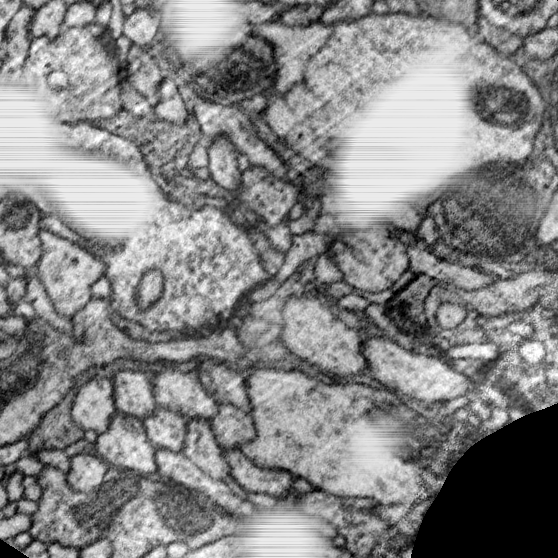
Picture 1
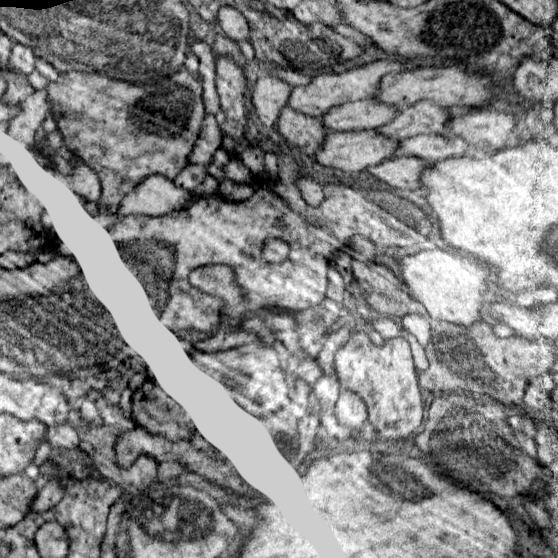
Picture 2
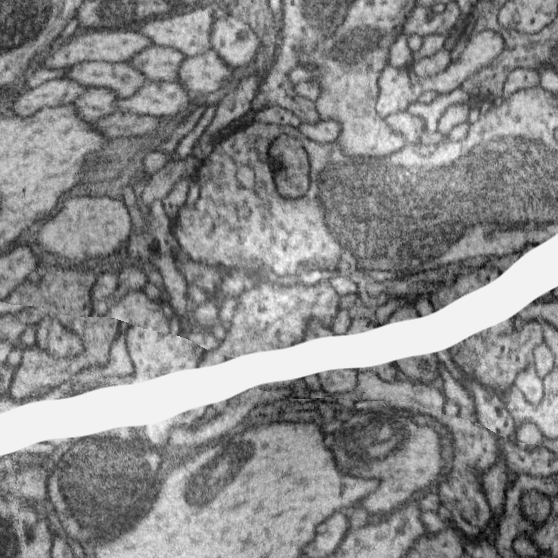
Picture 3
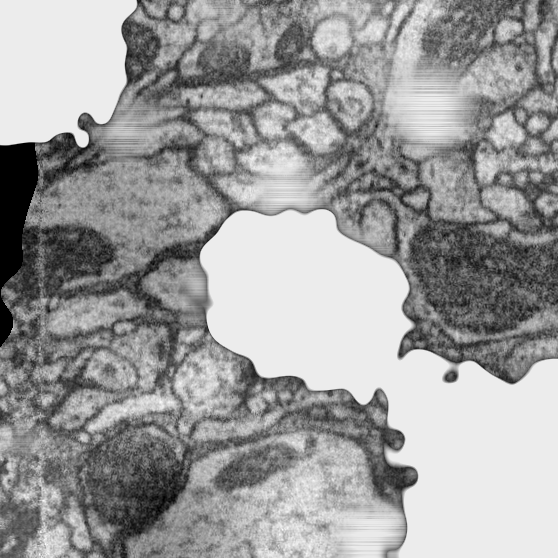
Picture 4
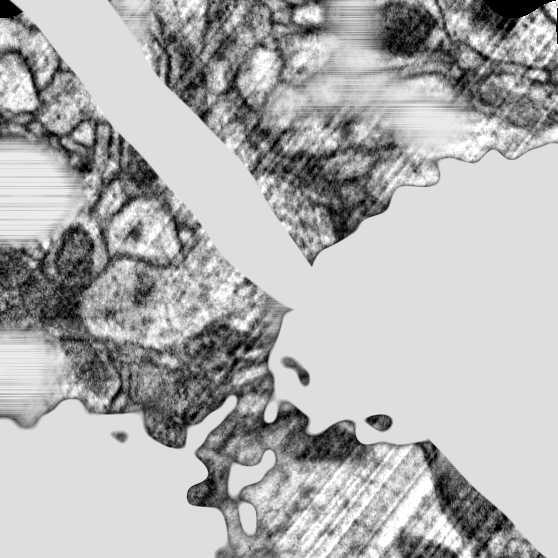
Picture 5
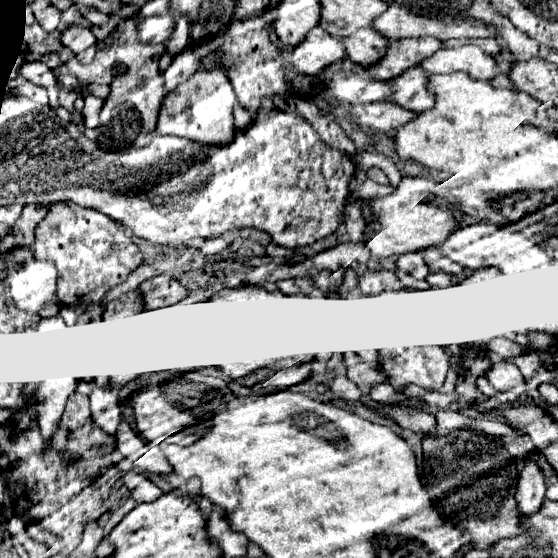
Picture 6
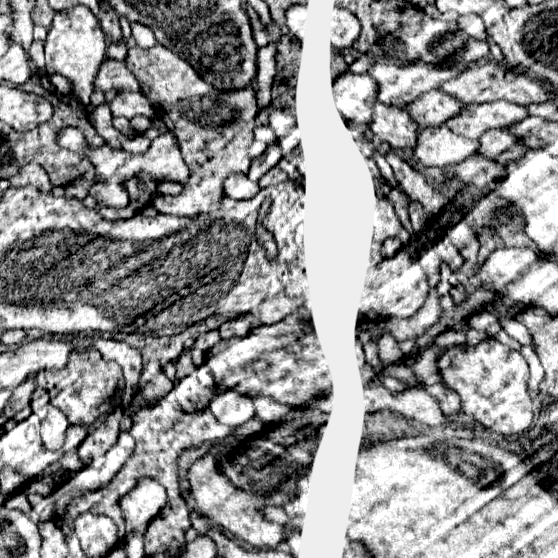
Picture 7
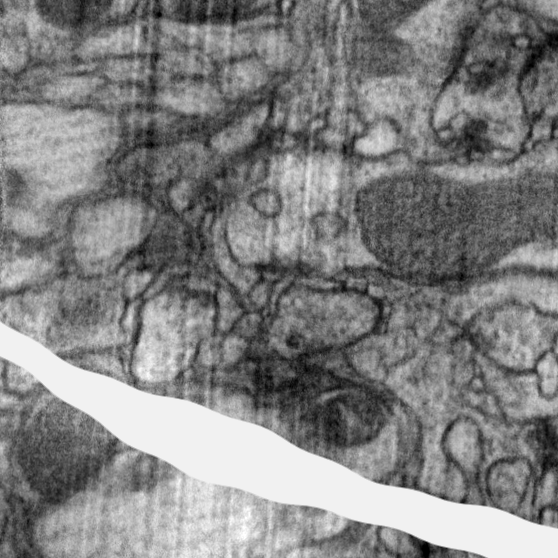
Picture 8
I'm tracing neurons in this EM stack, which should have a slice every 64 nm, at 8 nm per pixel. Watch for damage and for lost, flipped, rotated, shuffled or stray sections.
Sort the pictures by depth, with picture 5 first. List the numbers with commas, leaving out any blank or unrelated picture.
5, 6, 1, 4, 3, 7, 8, 2

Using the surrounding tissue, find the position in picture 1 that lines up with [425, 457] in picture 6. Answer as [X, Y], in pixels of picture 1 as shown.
[440, 195]

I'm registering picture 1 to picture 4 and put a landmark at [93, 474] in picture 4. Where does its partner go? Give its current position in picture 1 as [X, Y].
[519, 240]

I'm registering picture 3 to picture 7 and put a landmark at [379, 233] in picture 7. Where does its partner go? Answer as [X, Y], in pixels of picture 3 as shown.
[231, 171]

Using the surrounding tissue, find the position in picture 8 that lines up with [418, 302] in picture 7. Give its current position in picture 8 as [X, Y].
[234, 251]

